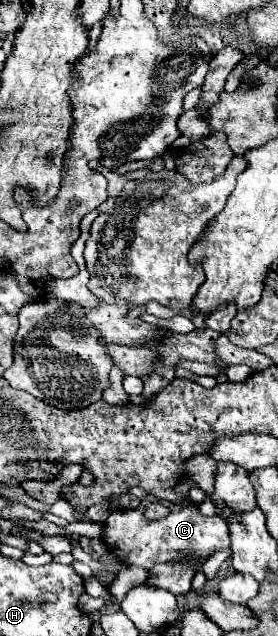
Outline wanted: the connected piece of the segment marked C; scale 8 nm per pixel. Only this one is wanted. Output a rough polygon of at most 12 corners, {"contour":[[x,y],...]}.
{"contour":[[177,506],[159,524],[115,510],[103,542],[143,570],[229,548],[221,516]]}

